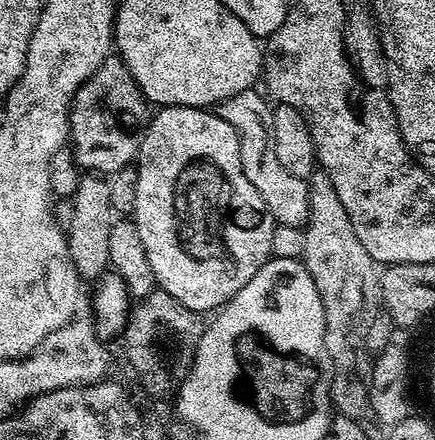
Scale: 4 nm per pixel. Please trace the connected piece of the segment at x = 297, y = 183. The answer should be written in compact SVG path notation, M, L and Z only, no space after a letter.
M250 88L235 92L235 96L227 96L227 100L217 103L215 113L237 130L243 176L247 176L247 180L251 180L251 185L255 187L255 192L263 196L263 204L267 204L274 223L278 226L304 227L309 220L308 181L299 176L291 176L291 172L287 172L287 168L283 168L283 164L279 164L279 159L275 157L273 106L270 99L258 90Z

